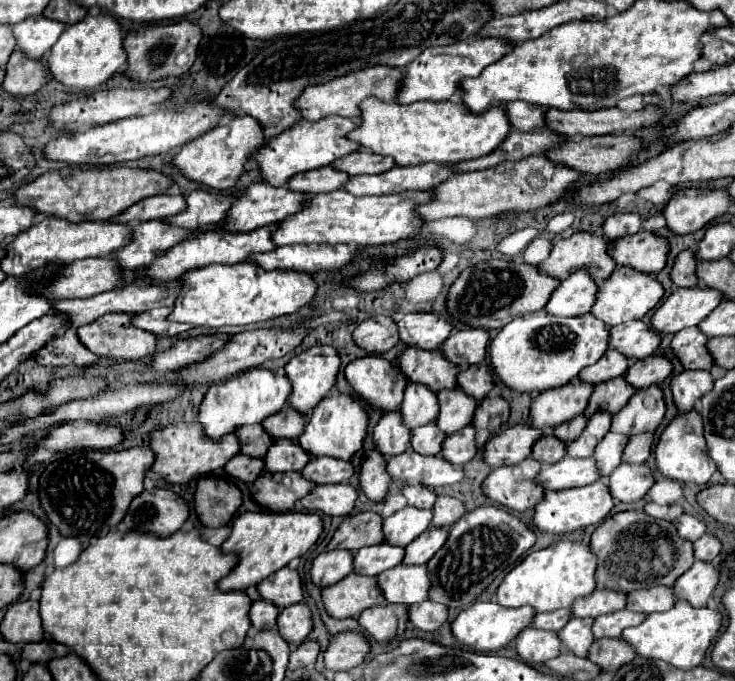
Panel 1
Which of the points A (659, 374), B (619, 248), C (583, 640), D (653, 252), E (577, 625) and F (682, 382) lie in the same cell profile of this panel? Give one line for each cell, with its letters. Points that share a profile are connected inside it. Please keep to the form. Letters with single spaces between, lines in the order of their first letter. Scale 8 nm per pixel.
A
B D
C E
F

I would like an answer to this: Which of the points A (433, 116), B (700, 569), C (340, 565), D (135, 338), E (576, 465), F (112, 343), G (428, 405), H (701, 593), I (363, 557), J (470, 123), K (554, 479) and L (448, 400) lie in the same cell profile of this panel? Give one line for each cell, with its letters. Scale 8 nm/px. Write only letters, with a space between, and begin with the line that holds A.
A J
B H
C
D F
E K
G
I
L

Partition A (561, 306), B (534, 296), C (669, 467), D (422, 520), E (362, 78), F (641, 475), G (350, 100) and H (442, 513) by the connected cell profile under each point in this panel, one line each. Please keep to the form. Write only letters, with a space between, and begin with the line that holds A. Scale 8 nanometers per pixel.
A
B
C
D
E G
F
H

